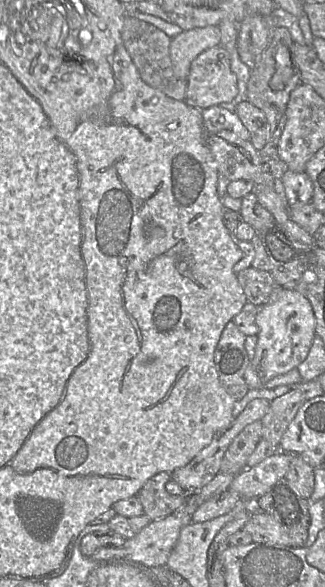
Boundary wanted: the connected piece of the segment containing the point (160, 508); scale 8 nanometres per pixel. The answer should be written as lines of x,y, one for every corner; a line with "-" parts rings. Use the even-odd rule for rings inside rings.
160,472
148,479
136,495
151,521
181,510
186,503
186,498
171,495
166,491
165,486
169,480
170,473

